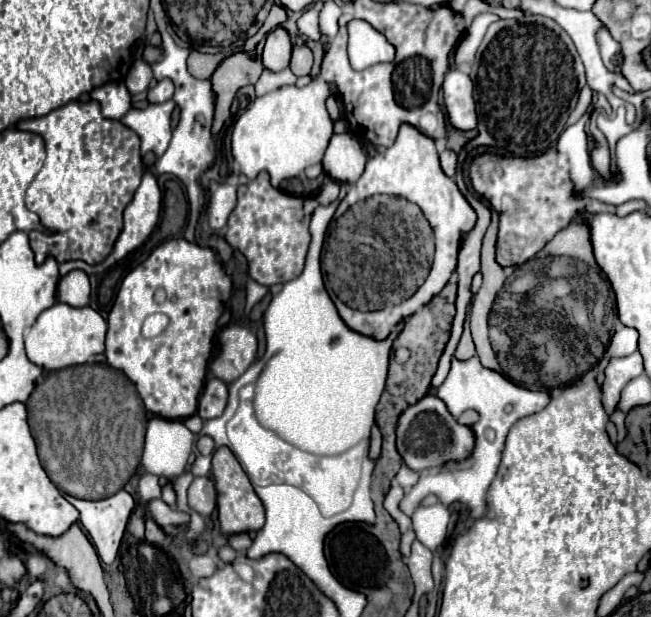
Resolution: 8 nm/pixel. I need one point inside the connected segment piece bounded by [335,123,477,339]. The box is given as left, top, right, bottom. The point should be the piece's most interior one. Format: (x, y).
(409, 168)

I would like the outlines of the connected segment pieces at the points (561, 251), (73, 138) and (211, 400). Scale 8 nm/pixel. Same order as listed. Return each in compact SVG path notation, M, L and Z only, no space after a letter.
M573 221L565 229L561 229L543 249L543 257L547 255L563 255L563 257L575 257L583 261L593 261L591 241L589 241L589 229L587 225Z
M71 101L63 107L53 109L49 115L37 119L25 119L17 125L23 131L39 133L45 139L47 159L39 175L27 189L27 207L41 217L47 231L31 231L31 249L35 251L35 261L43 263L45 257L53 255L59 263L69 259L83 259L87 263L101 263L113 249L113 243L123 227L123 209L133 199L135 189L143 177L143 163L139 153L139 137L121 121L103 117L101 105L97 101Z
M209 377L199 399L199 415L201 419L215 419L221 417L227 405L227 385L217 377Z

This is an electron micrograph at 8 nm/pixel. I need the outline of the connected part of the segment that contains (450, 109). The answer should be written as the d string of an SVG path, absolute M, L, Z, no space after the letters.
M451 69L443 81L443 97L449 121L455 129L467 131L477 125L475 115L475 99L473 99L473 83L469 75Z

